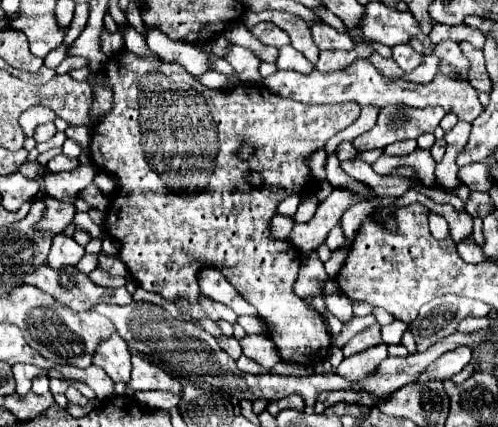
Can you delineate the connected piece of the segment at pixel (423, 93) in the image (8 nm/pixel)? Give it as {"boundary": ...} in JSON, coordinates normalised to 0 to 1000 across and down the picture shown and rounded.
{"boundary":[[[717,141],[701,159],[669,173],[645,173],[629,169],[620,178],[600,173],[600,234],[612,244],[681,244],[681,239],[717,239],[721,248],[757,248],[769,253],[773,244],[813,244],[833,253],[857,253],[857,248],[886,248],[898,262],[910,262],[922,272],[922,281],[950,286],[966,267],[966,239],[958,225],[958,211],[950,211],[938,192],[914,187],[894,173],[878,173],[873,187],[857,201],[841,201],[813,187],[773,187],[741,141]]]}

